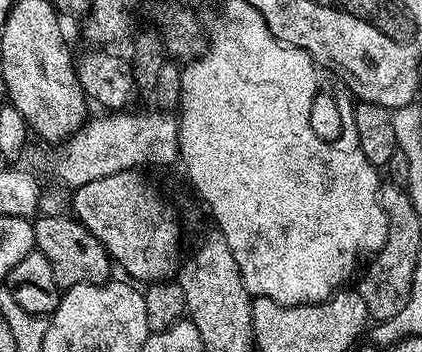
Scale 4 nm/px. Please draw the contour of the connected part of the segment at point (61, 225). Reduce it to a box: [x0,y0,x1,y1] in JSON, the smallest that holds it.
[34,216,112,291]

